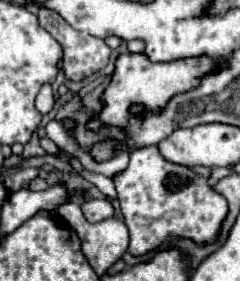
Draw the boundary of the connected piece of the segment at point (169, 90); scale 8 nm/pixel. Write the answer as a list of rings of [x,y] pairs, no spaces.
[[[128,52],[128,54],[118,56],[112,82],[110,82],[108,90],[102,94],[102,100],[106,102],[106,106],[94,120],[88,122],[88,128],[92,128],[92,130],[98,130],[98,126],[114,126],[120,130],[126,128],[126,124],[132,118],[132,114],[130,114],[132,102],[144,104],[146,110],[150,110],[150,112],[160,112],[160,108],[164,108],[164,104],[172,96],[196,88],[196,84],[200,82],[200,72],[204,72],[204,68],[212,68],[212,64],[216,64],[216,62],[208,60],[208,56],[204,56],[204,60],[176,60],[172,64],[152,64],[144,54]]]

